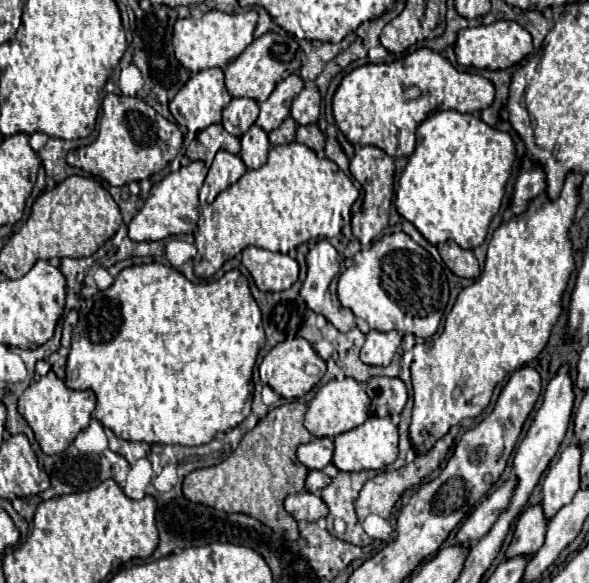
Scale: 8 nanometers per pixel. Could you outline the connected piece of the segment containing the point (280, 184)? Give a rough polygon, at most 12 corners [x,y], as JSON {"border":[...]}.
{"border":[[300,143],[220,193],[194,273],[242,249],[260,291],[298,281],[292,253],[336,237],[358,189]]}

